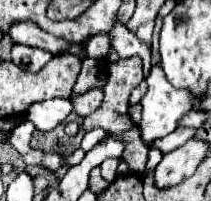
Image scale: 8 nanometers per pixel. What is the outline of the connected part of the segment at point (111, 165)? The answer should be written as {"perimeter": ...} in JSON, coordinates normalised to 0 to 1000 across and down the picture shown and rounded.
{"perimeter":[[[502,786],[502,796],[483,806],[474,846],[483,846],[483,886],[493,886],[502,905],[531,905],[531,896],[550,886],[550,836],[559,836],[559,806],[569,806],[569,796],[550,796],[550,786]]]}

